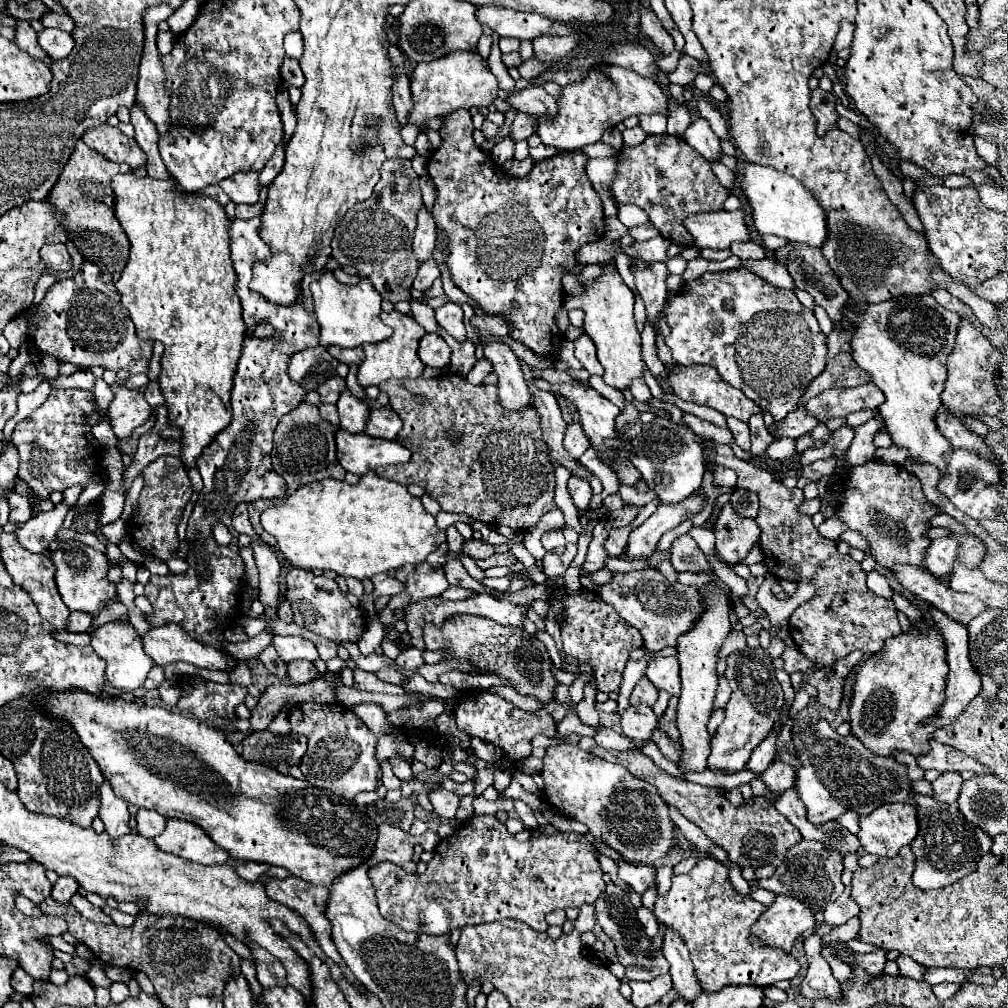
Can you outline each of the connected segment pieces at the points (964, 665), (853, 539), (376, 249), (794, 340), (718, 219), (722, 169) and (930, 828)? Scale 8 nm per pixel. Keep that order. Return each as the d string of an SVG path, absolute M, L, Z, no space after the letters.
M932 607L932 617L934 617L934 625L940 629L942 637L944 637L944 643L946 643L946 661L948 661L948 667L950 667L950 673L948 673L948 685L946 685L946 701L940 705L938 713L932 717L934 721L930 721L934 727L942 729L942 727L948 727L952 725L958 715L964 711L964 707L978 695L980 691L980 675L976 671L976 667L972 665L970 661L970 647L968 647L968 633L966 633L966 627L952 621L950 617L944 617L944 613L940 613L938 609Z
M844 531L842 535L840 535L840 539L842 541L846 541L846 543L850 543L850 547L854 547L854 549L862 549L862 551L866 551L868 549L868 543L866 543L866 539L862 537L862 533L858 533L858 531Z
M392 157L384 161L380 181L370 199L356 203L334 231L332 257L340 265L352 265L360 277L368 277L382 299L390 303L410 301L412 281L416 279L418 259L412 253L412 233L416 227L416 211L422 205L418 175L410 159Z
M744 267L706 273L696 281L684 283L680 295L670 299L666 319L672 333L664 341L672 349L672 359L676 363L716 367L728 385L740 389L762 411L770 411L776 421L800 407L800 399L810 381L826 369L826 335L822 333L814 311L804 307L792 291L774 287Z
M740 209L696 213L684 221L684 227L694 237L694 245L700 249L728 249L732 241L750 241L750 231Z
M712 161L712 163L710 163L710 167L712 167L712 171L716 173L718 181L720 181L726 189L730 189L730 187L732 187L732 183L734 183L734 173L732 173L726 165L716 163L716 161Z
M914 795L914 807L918 811L918 835L910 843L916 853L916 871L914 885L918 889L936 889L946 887L958 881L960 877L976 871L978 861L992 847L992 837L984 833L980 827L968 823L956 805L940 803L930 795Z

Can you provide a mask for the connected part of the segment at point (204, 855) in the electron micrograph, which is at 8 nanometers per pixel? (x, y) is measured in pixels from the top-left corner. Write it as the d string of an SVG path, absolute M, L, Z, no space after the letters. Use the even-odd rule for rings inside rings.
M168 821L164 833L154 837L154 843L162 851L176 853L202 865L224 865L228 859L228 853L224 853L224 849L220 849L204 829L190 821Z

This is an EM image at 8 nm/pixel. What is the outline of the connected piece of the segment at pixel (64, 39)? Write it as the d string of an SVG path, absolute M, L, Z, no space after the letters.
M42 29L38 33L38 43L52 59L68 57L72 47L74 47L72 35L62 31L62 29Z

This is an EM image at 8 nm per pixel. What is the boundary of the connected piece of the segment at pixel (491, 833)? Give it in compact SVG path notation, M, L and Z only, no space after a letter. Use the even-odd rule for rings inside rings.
M474 815L472 819L460 823L450 837L438 843L426 873L410 875L390 861L380 861L368 871L368 877L376 889L380 913L404 931L448 935L466 925L491 923L504 917L516 917L536 931L546 931L546 915L550 911L594 903L606 889L602 869L592 849L594 845L578 833L546 835L540 829L524 829L512 835L508 833L506 823L502 823L496 815Z

